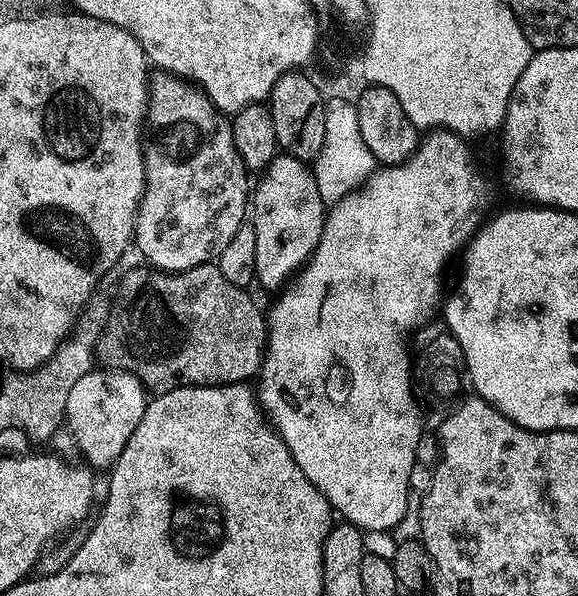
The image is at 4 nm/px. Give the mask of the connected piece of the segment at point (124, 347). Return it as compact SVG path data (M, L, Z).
M206 264L187 268L186 270L158 270L149 268L145 270L129 270L121 278L121 287L117 290L117 299L111 302L109 307L109 318L105 321L104 329L97 341L95 354L98 359L101 358L106 367L115 370L125 370L128 374L141 382L149 392L164 392L174 390L177 386L236 386L238 384L248 383L249 377L256 375L261 369L261 364L265 356L265 343L267 341L267 318L259 307L253 303L253 298L249 295L248 289L231 284L223 272L215 264Z

